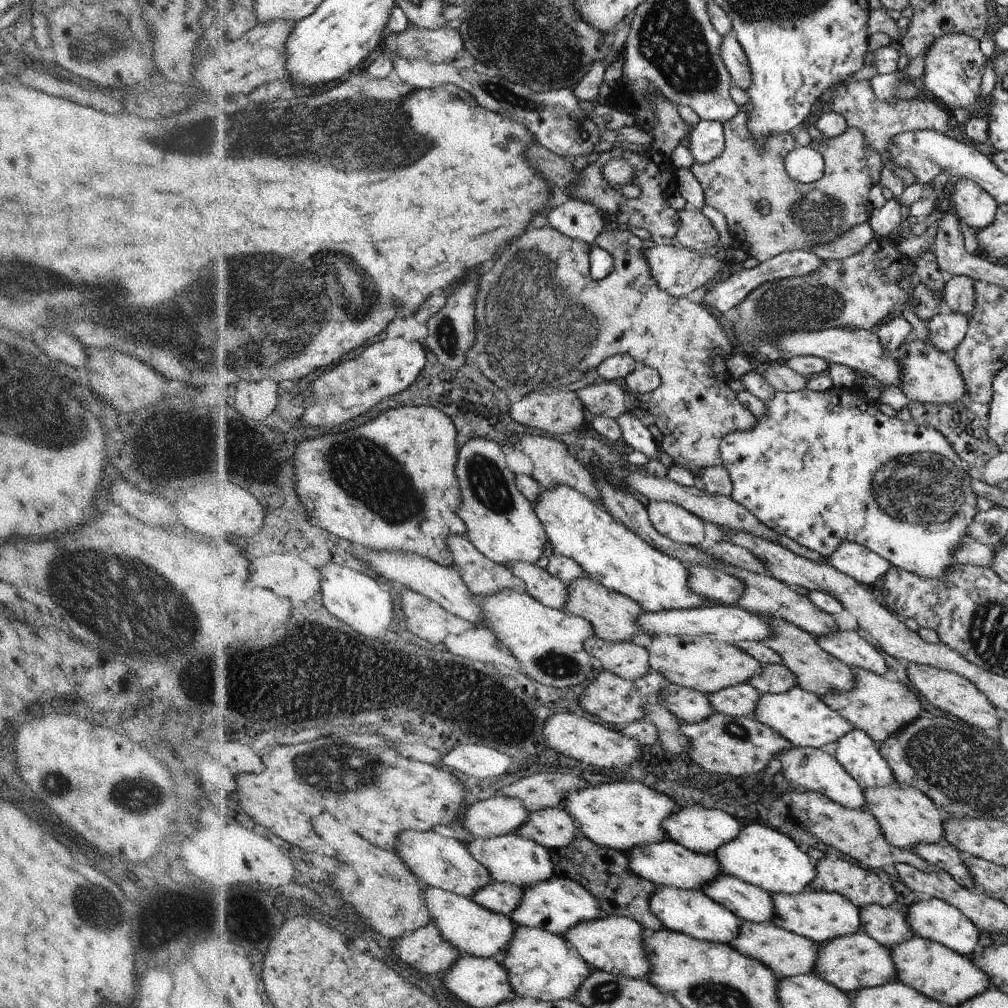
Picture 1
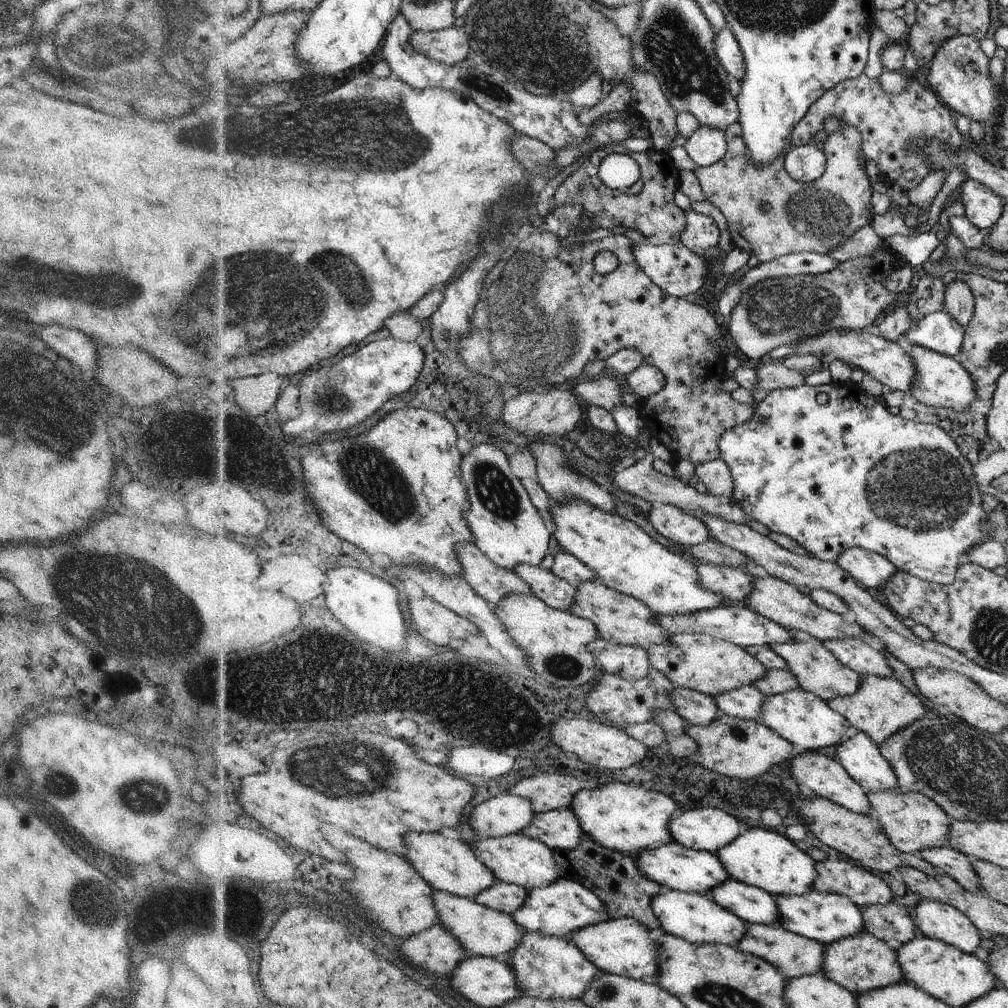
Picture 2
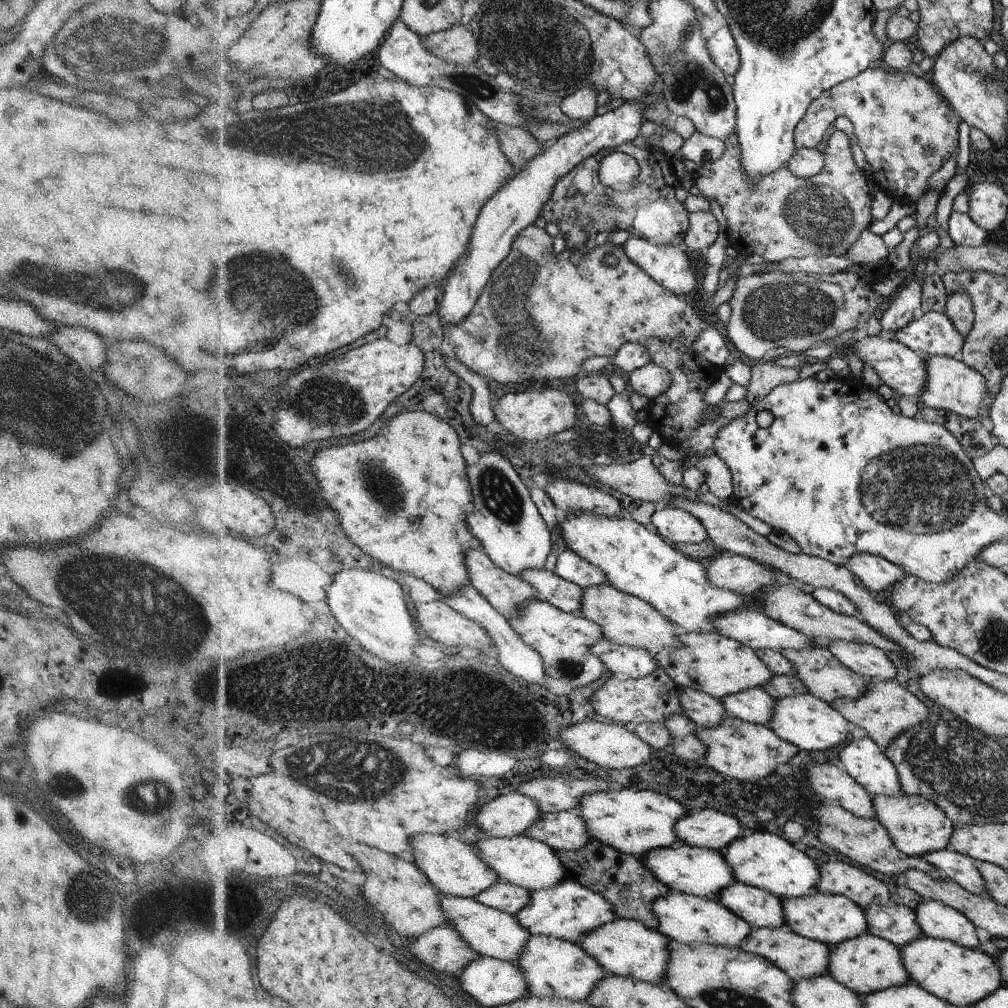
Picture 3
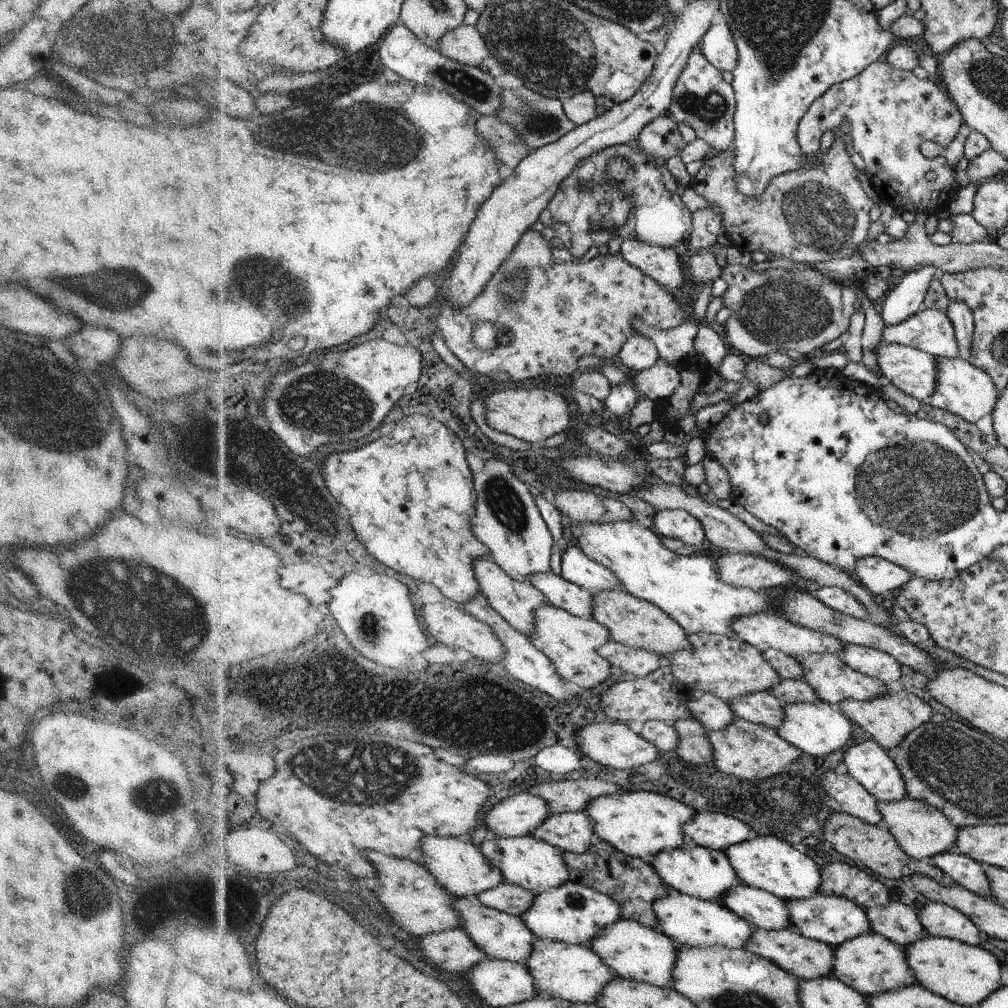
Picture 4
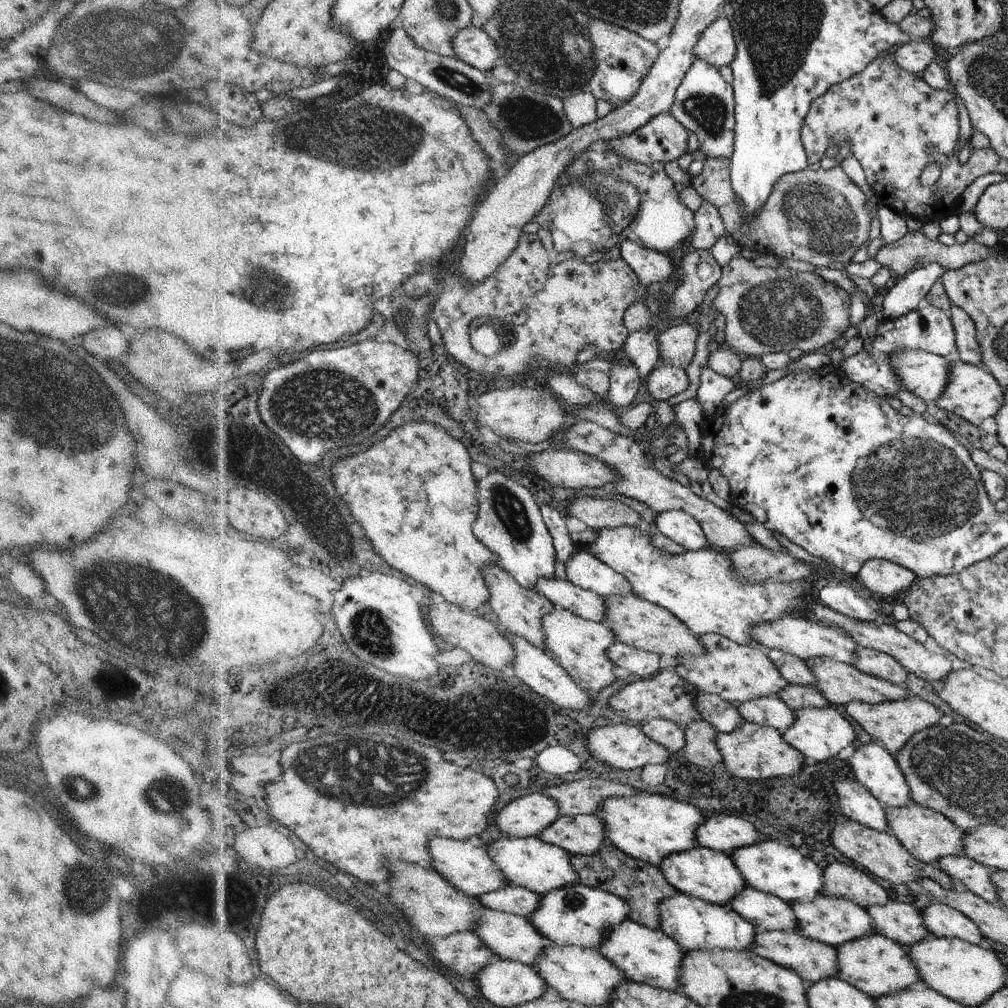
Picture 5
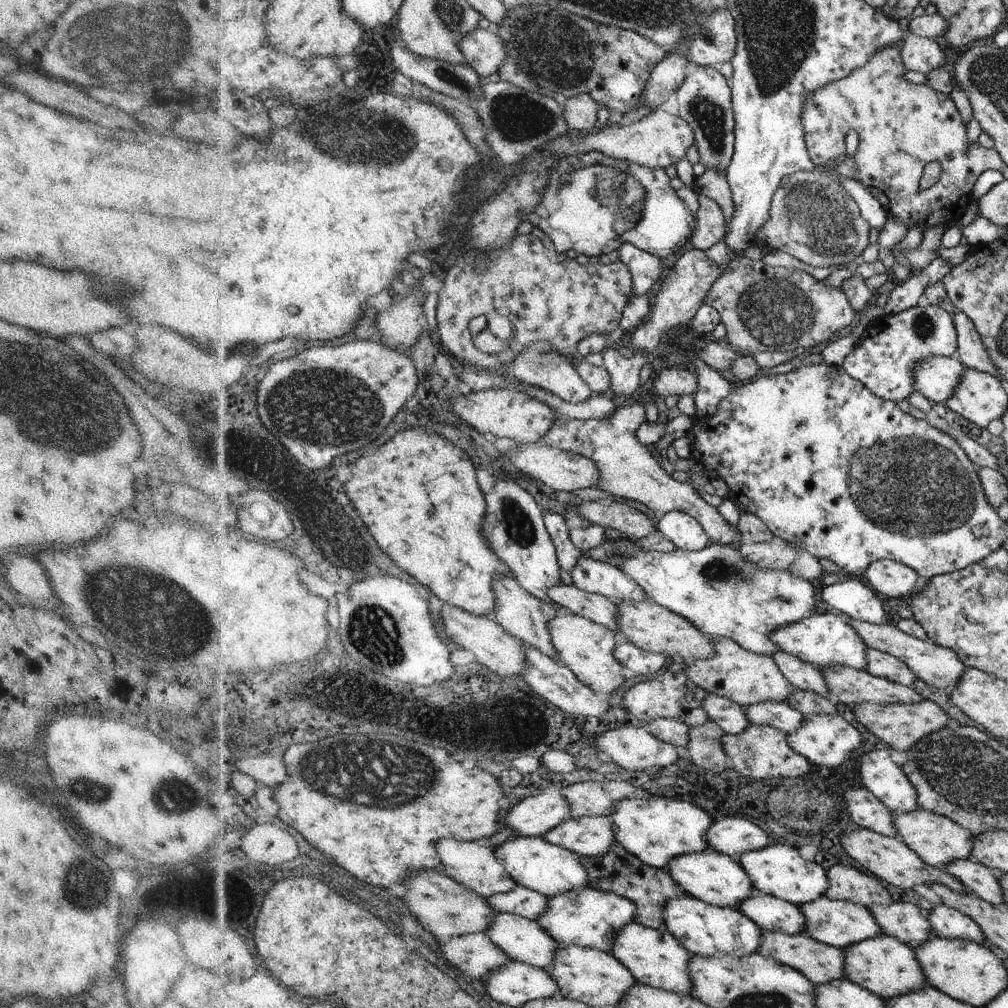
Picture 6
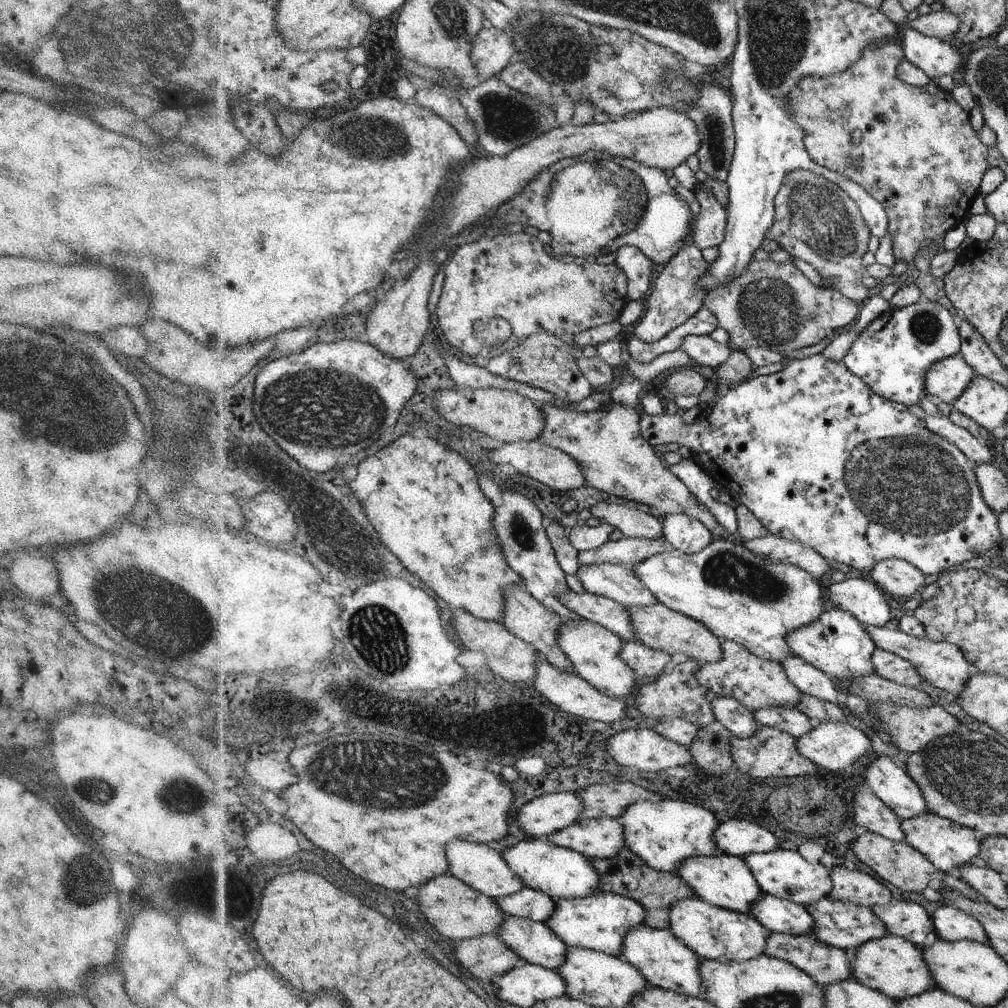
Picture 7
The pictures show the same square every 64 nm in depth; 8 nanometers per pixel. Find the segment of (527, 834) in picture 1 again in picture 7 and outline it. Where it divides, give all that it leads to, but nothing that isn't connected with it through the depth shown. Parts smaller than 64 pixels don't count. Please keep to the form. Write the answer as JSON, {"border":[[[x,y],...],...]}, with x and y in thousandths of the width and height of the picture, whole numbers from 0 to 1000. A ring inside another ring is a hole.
{"border":[[[578,812],[544,827],[544,835],[578,847],[581,851],[611,851],[620,841],[619,820],[610,812]]]}

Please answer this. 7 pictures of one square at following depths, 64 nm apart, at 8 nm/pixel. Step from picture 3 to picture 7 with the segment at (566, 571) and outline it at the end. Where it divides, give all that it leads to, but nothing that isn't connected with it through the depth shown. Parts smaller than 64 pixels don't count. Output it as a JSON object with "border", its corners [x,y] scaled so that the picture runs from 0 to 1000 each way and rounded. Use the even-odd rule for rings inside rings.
{"border":[[[577,560],[571,571],[581,587],[603,592],[620,602],[647,601],[653,597],[627,564],[617,561]]]}

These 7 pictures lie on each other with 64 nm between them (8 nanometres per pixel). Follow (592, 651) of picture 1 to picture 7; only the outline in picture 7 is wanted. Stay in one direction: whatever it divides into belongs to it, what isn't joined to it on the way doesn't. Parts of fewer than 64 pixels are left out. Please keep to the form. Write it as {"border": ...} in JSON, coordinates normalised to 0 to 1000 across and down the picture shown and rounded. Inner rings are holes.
{"border":[[[633,636],[618,637],[615,653],[625,661],[625,665],[636,675],[649,675],[659,669],[666,651],[661,647],[639,643]]]}

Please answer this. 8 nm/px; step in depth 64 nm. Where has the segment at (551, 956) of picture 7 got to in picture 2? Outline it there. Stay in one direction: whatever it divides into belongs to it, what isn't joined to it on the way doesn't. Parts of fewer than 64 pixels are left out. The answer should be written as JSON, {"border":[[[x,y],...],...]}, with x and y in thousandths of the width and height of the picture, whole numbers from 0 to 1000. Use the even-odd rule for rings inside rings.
{"border":[[[433,882],[430,890],[438,911],[438,918],[452,928],[465,947],[502,951],[516,937],[516,931],[519,931],[520,924],[508,908],[478,899],[471,892],[438,883]]]}

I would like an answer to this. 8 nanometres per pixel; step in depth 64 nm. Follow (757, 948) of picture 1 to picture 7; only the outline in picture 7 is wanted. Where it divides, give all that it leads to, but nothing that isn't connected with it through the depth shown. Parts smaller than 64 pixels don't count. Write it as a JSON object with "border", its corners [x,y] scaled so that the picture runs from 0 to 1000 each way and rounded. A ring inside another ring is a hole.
{"border":[[[766,924],[762,929],[761,938],[758,940],[757,945],[763,949],[786,955],[786,958],[794,959],[794,962],[800,964],[808,974],[816,978],[846,970],[844,945],[813,935],[813,932],[811,932],[806,927],[785,928]]]}

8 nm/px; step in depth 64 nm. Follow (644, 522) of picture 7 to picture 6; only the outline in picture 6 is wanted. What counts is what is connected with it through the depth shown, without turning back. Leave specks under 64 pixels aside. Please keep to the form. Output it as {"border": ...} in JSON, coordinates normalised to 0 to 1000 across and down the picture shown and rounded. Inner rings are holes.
{"border":[[[593,495],[592,497],[579,497],[573,502],[573,511],[576,510],[578,515],[582,515],[587,521],[595,521],[597,524],[604,526],[606,529],[613,528],[621,534],[636,535],[651,525],[651,516],[643,514],[643,511],[626,504],[617,498],[603,495]]]}

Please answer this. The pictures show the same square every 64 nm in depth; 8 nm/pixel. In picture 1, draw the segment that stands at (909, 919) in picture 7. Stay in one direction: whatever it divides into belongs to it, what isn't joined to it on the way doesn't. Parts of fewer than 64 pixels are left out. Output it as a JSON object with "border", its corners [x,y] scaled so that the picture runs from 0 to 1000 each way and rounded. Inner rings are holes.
{"border":[[[869,898],[856,900],[853,907],[855,922],[882,941],[909,928],[901,919],[899,907],[893,903]]]}

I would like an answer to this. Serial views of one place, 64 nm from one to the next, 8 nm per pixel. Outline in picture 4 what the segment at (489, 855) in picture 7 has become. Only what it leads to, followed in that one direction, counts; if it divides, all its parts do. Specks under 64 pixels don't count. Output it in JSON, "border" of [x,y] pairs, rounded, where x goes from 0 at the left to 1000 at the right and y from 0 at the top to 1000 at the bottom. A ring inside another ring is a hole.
{"border":[[[421,829],[419,841],[421,841],[420,856],[423,861],[450,889],[474,890],[476,886],[501,875],[498,865],[484,851],[480,851],[479,844],[472,837],[454,833],[453,830]]]}

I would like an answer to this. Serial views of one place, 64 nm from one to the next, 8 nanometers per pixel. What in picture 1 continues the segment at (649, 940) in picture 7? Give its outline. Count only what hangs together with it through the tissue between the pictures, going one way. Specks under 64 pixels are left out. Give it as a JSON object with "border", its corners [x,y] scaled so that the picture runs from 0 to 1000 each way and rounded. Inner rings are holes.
{"border":[[[598,908],[591,914],[579,915],[560,927],[560,931],[570,943],[574,944],[575,950],[579,951],[588,961],[603,963],[605,966],[615,967],[628,971],[642,971],[643,964],[646,962],[644,946],[640,941],[640,931],[642,926],[638,919],[630,912],[624,910]]]}

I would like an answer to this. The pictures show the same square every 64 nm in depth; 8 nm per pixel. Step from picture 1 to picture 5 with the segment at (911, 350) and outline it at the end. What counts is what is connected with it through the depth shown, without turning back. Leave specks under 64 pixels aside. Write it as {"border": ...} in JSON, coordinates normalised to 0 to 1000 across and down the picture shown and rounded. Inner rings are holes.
{"border":[[[953,356],[943,357],[940,383],[937,385],[935,393],[928,400],[931,405],[936,405],[941,411],[950,412],[971,424],[978,415],[988,413],[988,410],[995,403],[996,386],[991,379],[988,379],[987,372],[973,362],[966,363],[954,359]]]}

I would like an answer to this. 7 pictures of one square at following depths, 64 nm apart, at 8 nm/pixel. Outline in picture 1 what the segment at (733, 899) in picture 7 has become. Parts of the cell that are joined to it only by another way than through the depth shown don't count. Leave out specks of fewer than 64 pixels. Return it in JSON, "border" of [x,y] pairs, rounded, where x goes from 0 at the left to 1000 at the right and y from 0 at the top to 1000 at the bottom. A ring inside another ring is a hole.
{"border":[[[662,831],[658,835],[627,841],[621,846],[624,860],[631,868],[643,872],[651,881],[668,880],[678,883],[696,883],[716,867],[715,857],[702,848],[693,847]]]}

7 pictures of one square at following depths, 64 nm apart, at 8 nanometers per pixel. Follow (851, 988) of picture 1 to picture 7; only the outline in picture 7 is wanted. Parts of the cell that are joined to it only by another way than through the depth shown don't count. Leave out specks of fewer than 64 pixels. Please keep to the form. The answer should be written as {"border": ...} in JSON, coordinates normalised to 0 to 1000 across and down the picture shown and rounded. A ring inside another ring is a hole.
{"border":[[[880,926],[880,929],[871,933],[859,935],[847,942],[844,949],[846,970],[865,982],[872,982],[875,986],[881,987],[881,990],[895,992],[929,979],[927,970],[921,962],[921,956],[917,954],[915,942],[909,940],[908,936],[900,931]]]}

